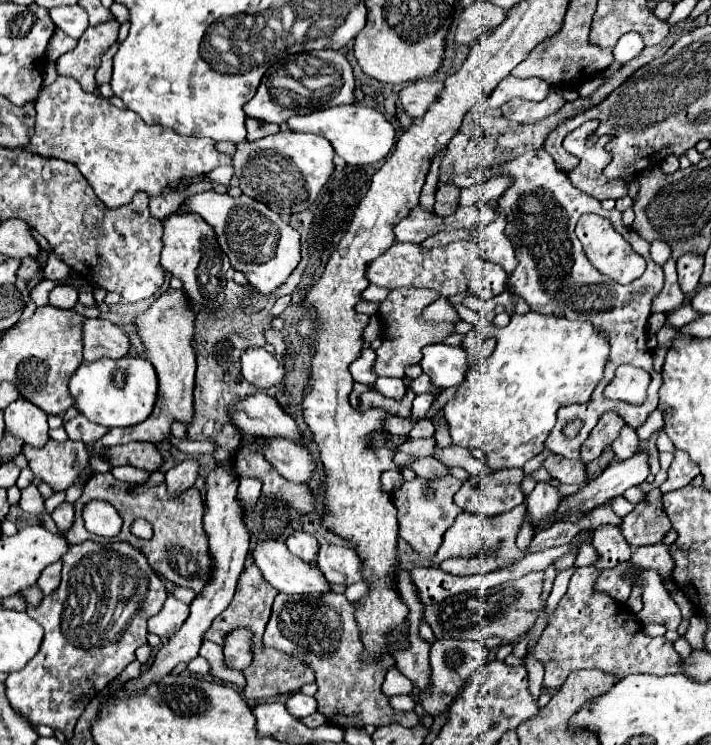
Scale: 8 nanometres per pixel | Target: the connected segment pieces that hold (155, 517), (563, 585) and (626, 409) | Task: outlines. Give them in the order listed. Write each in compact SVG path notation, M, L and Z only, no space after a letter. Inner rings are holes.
M111 473L93 475L87 481L87 485L83 487L81 499L75 503L75 525L67 531L67 541L69 543L83 543L83 541L117 543L117 541L127 541L133 547L139 547L139 551L143 551L143 555L147 557L147 561L151 563L155 573L167 577L167 581L171 581L179 587L189 587L189 589L195 591L195 595L199 595L199 591L203 591L207 579L211 579L211 555L209 555L209 547L207 547L207 535L203 531L203 525L201 525L203 513L205 513L203 511L203 497L195 487L187 489L181 497L173 499L167 493L165 483L159 485L159 487L145 489L143 485L123 483L123 481L115 479ZM93 499L103 499L103 501L111 503L117 509L117 513L121 515L123 529L116 537L107 539L93 535L85 529L81 513L83 513L83 507ZM137 517L143 517L149 523L153 523L153 539L143 541L143 539L137 539L135 535L131 535L129 525Z
M570 567L566 570L561 571L555 578L553 588L548 598L547 606L545 609L547 622L549 622L551 613L553 613L553 611L556 609L557 603L559 603L563 595L566 593L569 580L574 572L575 567Z
M545 149L527 151L521 157L511 159L507 163L501 163L501 165L493 165L487 171L497 173L497 175L507 175L513 179L511 187L499 197L499 211L503 211L507 215L505 235L511 239L515 253L517 253L517 259L519 259L517 269L509 277L511 291L515 295L523 297L529 303L531 311L545 313L545 315L559 315L559 317L577 319L577 321L587 321L597 331L603 331L611 343L611 351L609 351L603 379L595 387L591 399L587 403L561 407L557 413L557 423L545 441L545 447L551 453L563 455L567 459L579 459L579 447L589 437L591 429L597 425L599 415L603 415L607 411L615 411L630 427L637 429L647 420L649 413L658 407L659 389L663 385L663 377L661 377L661 373L657 373L653 369L651 349L647 347L645 323L651 315L653 299L663 289L663 269L661 269L661 265L657 265L651 259L649 241L639 237L633 229L627 229L627 226L621 223L621 213L617 209L605 211L595 197L591 197L583 191L577 191L569 183L567 175L555 167L555 161L551 159L551 155ZM585 213L595 213L595 215L609 219L615 229L625 238L625 241L633 247L633 251L639 253L641 257L645 257L647 269L639 279L635 279L629 285L619 285L613 279L595 271L595 267L585 257L583 247L575 235L575 225L577 225L579 217ZM635 289L645 289L645 291L637 301L633 301L629 305L621 305L623 299ZM623 363L641 367L641 369L649 371L653 377L653 381L649 385L649 397L643 405L631 405L624 401L611 401L611 399L603 397L603 389L607 387L607 383L611 383L615 369ZM577 417L583 419L583 427L579 429L579 433L575 437L567 437L563 433L563 427Z

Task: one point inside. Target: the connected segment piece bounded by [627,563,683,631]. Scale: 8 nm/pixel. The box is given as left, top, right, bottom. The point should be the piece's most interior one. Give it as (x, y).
(658, 607)

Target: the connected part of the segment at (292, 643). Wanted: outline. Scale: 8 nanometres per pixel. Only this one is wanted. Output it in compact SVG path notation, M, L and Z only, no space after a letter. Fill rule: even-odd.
M327 591L323 595L277 593L263 643L299 657L315 671L319 687L315 699L319 705L319 713L323 713L329 723L335 723L343 729L365 727L369 723L375 727L389 723L403 723L405 727L415 727L421 723L417 713L395 713L389 707L389 699L381 693L385 673L389 667L393 667L395 661L387 655L377 663L361 661L363 643L359 639L359 629L353 617L353 605L347 601L343 593L335 591Z

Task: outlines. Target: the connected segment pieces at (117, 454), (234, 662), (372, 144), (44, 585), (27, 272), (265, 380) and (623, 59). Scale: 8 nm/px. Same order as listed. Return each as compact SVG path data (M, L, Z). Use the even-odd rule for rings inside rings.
M127 443L107 449L105 455L113 467L131 465L149 473L159 471L163 467L163 457L153 443Z
M239 629L229 635L229 641L223 647L225 653L225 665L233 667L237 671L243 671L247 665L251 665L251 631Z
M339 105L329 109L319 109L307 115L293 115L287 119L291 131L323 135L335 149L335 153L345 159L349 165L369 165L377 163L391 151L395 143L393 125L375 109L367 105Z
M59 561L59 563L51 563L51 567L45 567L43 569L43 573L41 573L41 577L39 577L39 581L37 581L37 585L41 587L41 591L43 591L43 595L51 595L57 587L59 587L59 583L61 583L61 565L63 561Z
M23 259L23 265L19 269L19 279L25 279L25 281L31 281L31 277L35 277L39 273L37 269L37 263L33 259Z
M249 347L241 357L241 373L255 387L275 387L283 381L283 365L263 347Z
M627 33L619 39L619 43L613 49L613 61L619 65L625 65L633 57L637 57L643 51L643 39L637 33Z

